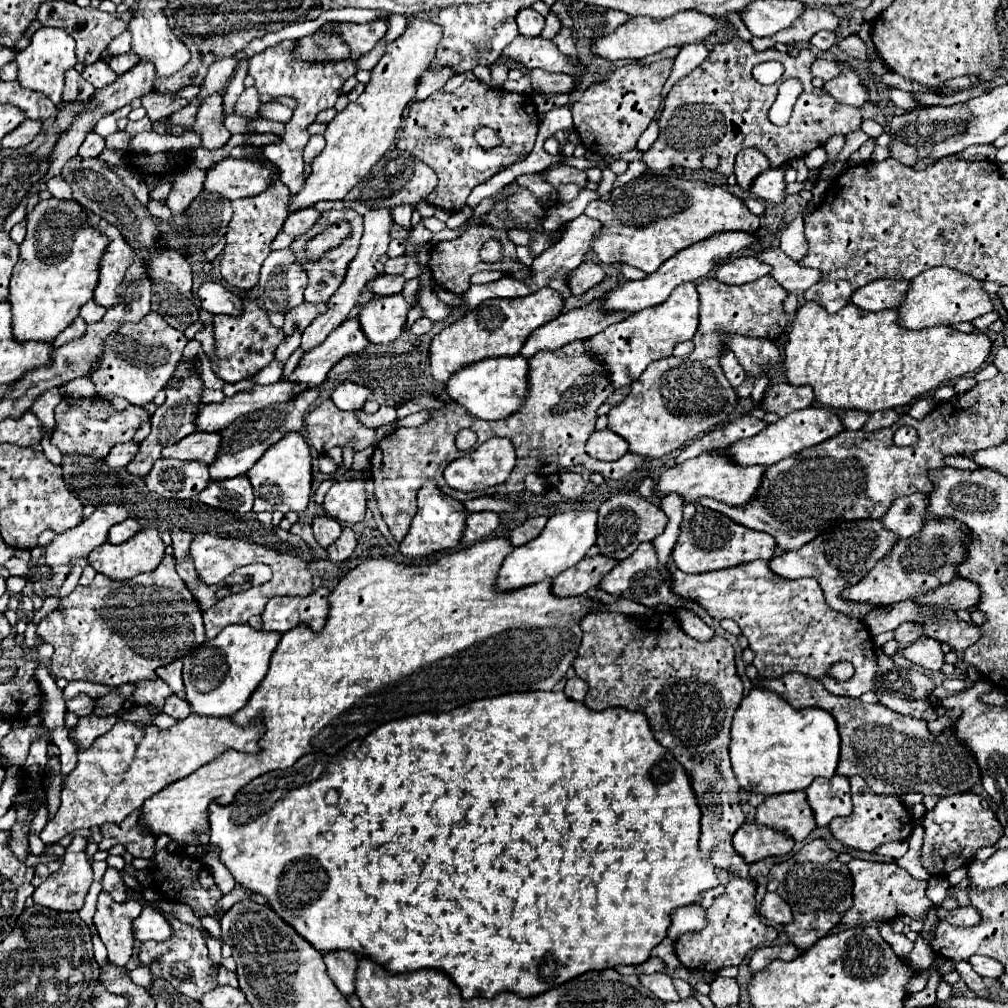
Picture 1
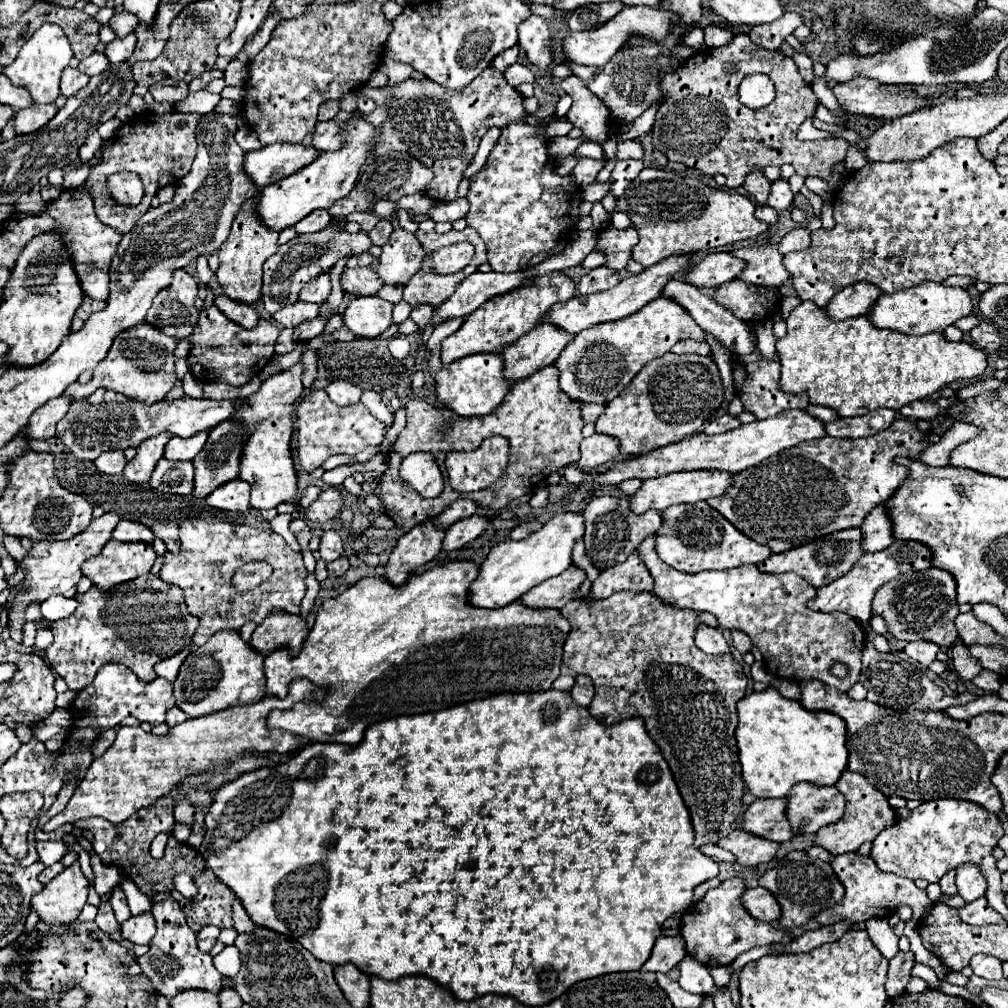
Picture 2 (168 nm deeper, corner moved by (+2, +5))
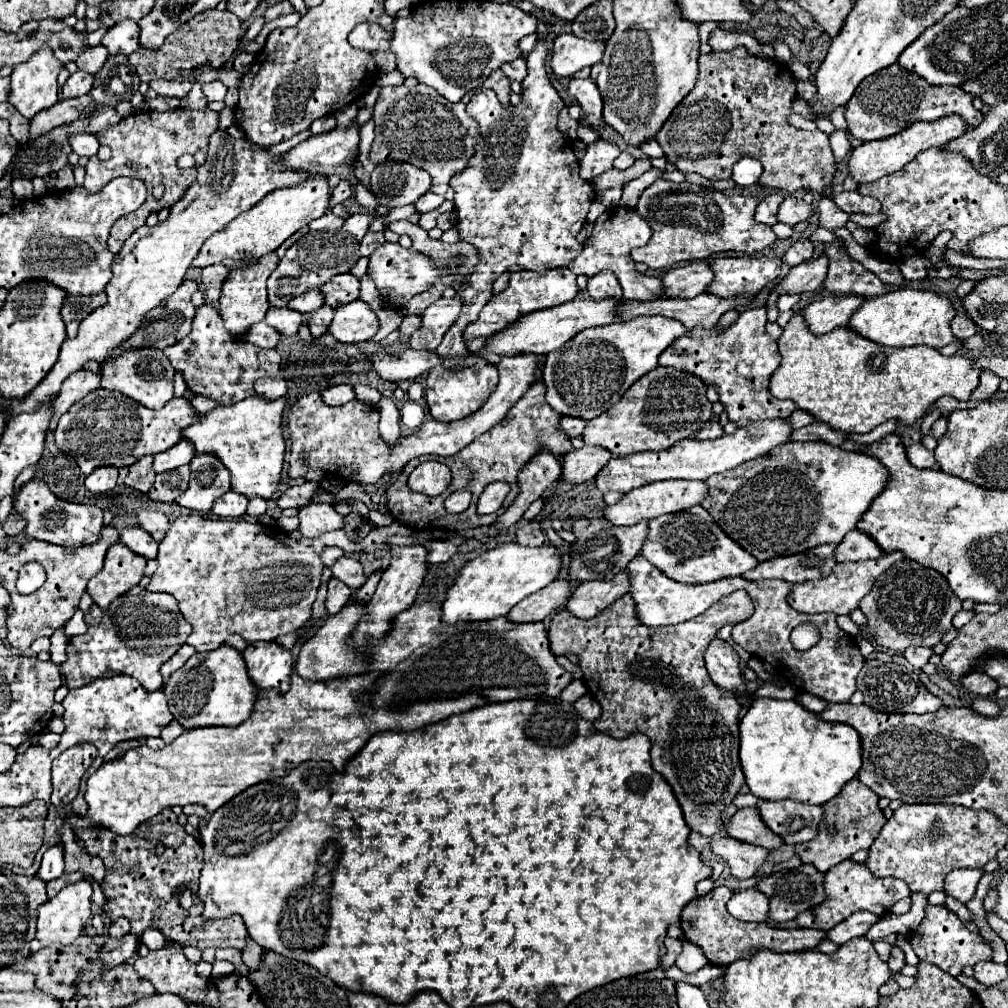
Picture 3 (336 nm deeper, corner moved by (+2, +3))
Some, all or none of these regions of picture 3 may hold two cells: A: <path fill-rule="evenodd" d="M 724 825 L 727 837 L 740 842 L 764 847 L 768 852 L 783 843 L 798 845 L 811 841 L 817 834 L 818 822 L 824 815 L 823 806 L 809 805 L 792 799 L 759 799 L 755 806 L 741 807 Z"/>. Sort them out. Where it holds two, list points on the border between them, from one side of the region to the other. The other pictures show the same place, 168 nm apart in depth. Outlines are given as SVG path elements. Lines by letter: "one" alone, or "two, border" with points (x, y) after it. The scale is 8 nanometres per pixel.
A: two, border (755, 805), (760, 819), (783, 842)

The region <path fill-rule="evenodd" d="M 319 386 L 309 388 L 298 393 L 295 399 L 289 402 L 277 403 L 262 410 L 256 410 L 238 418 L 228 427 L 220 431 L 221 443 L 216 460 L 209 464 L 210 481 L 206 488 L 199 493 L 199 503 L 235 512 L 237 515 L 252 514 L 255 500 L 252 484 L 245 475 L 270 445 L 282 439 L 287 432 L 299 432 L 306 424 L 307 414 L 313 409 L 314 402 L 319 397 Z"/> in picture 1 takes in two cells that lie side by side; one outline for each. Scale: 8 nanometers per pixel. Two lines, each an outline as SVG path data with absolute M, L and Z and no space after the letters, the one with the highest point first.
M319 386L298 393L289 402L277 403L238 418L220 431L221 443L216 460L209 464L210 481L219 481L243 476L250 470L270 445L282 439L287 432L299 432L306 424L307 414L319 397Z
M246 475L226 480L211 481L199 493L199 503L235 512L237 515L252 514L255 500L252 484Z

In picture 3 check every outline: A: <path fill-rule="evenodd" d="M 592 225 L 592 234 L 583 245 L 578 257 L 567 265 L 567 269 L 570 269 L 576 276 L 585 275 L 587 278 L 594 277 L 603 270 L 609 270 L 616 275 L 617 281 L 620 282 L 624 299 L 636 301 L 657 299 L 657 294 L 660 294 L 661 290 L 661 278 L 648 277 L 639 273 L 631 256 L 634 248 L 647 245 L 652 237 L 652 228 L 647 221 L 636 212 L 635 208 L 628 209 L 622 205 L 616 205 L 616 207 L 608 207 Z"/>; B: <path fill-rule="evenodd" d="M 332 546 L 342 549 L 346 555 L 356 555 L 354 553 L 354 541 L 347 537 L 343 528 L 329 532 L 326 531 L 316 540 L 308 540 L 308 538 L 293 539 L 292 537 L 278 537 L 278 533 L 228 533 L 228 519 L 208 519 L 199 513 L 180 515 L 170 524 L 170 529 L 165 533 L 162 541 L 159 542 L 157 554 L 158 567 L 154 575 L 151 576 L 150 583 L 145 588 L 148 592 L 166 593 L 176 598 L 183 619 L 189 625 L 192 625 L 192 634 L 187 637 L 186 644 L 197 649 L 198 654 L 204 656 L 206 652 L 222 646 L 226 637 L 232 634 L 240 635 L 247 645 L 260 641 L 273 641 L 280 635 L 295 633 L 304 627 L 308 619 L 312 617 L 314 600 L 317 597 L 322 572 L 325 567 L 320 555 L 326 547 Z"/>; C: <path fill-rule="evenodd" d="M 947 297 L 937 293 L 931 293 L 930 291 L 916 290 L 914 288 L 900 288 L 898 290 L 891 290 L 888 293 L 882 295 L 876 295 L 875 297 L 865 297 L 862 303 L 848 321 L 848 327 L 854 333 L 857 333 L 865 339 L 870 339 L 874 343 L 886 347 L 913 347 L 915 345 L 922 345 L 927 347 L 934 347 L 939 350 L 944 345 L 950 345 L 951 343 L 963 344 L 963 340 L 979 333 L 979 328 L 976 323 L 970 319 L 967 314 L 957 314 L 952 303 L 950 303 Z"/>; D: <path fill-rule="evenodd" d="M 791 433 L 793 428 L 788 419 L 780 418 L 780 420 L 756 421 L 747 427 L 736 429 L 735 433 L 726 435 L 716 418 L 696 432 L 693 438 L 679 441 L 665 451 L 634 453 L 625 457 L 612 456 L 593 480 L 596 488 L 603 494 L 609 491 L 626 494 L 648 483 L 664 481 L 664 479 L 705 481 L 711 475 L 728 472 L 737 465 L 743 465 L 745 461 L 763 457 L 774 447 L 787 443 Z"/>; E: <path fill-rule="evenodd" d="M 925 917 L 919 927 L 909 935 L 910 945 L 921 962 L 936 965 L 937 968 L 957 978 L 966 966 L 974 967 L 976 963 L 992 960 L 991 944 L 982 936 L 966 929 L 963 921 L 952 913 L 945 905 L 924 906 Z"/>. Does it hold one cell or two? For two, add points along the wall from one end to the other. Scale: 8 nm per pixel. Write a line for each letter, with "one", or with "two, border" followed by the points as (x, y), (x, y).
A: one
B: one
C: two, border (956, 313), (952, 317), (948, 328), (962, 340)
D: two, border (725, 434), (716, 438), (702, 440), (692, 438)
E: one

